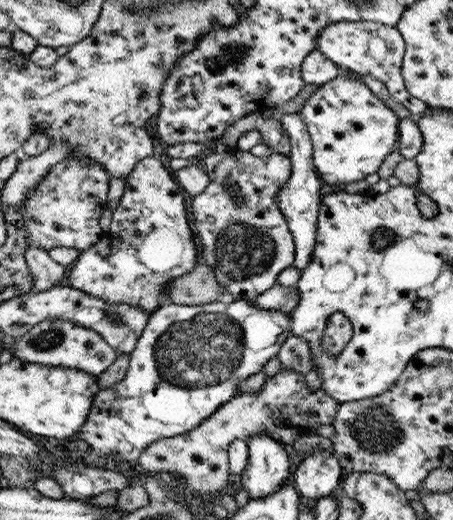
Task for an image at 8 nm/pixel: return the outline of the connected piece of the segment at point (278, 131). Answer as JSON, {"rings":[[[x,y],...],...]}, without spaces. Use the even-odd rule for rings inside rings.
{"rings":[[[253,110],[241,115],[229,126],[224,127],[219,144],[227,147],[235,147],[238,138],[246,131],[257,130],[261,134],[263,142],[272,152],[289,154],[290,143],[286,131],[280,126],[276,118],[265,116],[259,110]]]}

